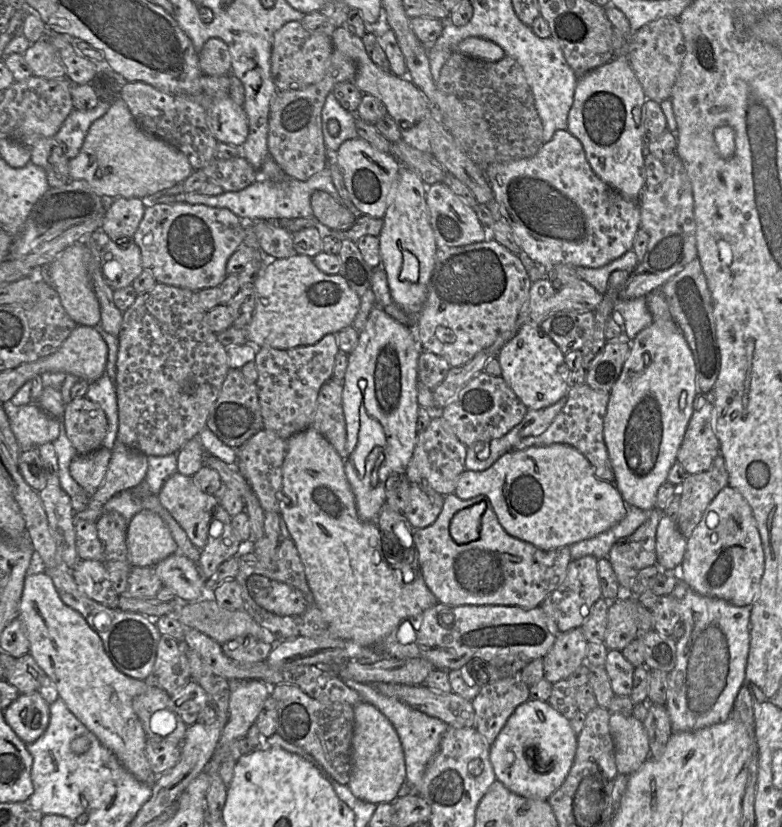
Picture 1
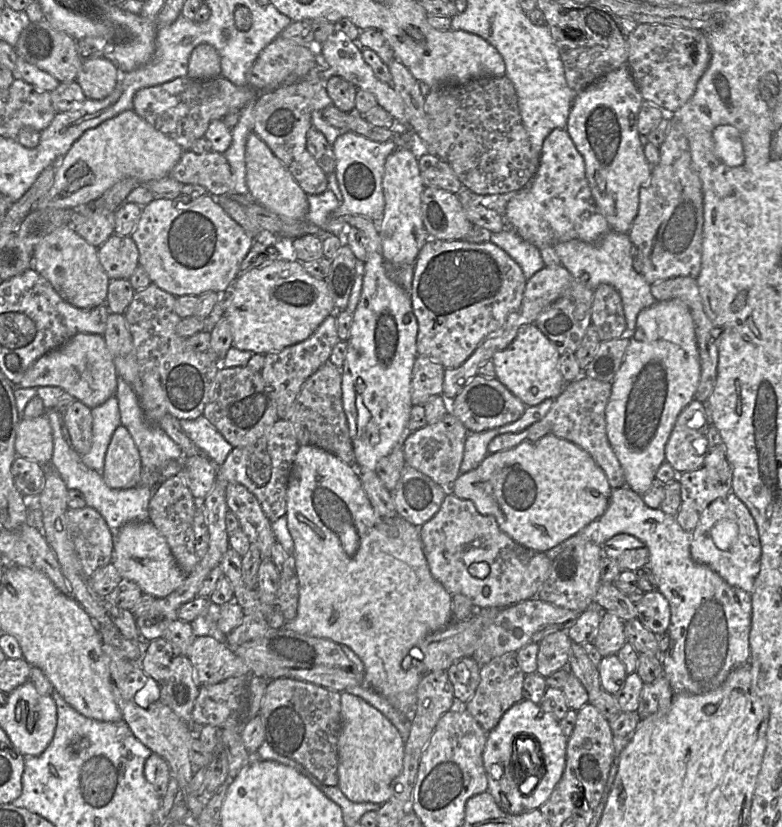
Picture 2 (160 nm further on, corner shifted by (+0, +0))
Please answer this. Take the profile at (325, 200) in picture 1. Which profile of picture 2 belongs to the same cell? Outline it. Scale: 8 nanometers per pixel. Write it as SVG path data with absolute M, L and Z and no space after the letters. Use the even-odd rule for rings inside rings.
M356 214L344 215L337 220L343 220L349 226L362 231L367 238L367 259L364 262L362 291L353 313L350 336L347 340L347 354L342 367L342 401L356 459L356 468L375 471L378 461L390 454L396 446L403 446L407 436L407 424L413 407L411 401L412 370L418 356L416 343L418 322L412 310L411 295L387 276L377 222ZM358 379L361 379L364 384L364 389L359 394L355 388Z

